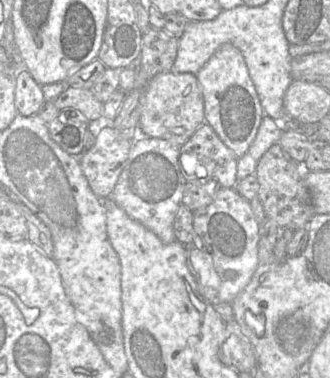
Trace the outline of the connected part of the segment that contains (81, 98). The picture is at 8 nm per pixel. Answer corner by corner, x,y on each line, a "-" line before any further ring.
70,86
54,101
60,111
67,108
75,108
89,122
98,119
103,114
103,103
94,96
92,89
74,88

